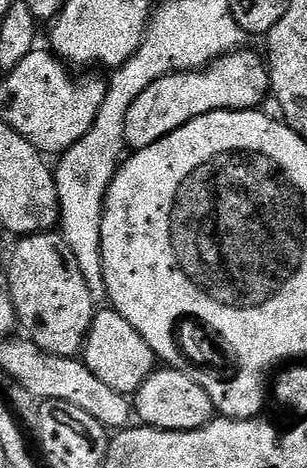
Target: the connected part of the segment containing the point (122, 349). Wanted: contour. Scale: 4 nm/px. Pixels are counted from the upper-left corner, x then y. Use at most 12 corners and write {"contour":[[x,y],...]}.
{"contour":[[119,311],[94,313],[83,361],[126,396],[155,369]]}

